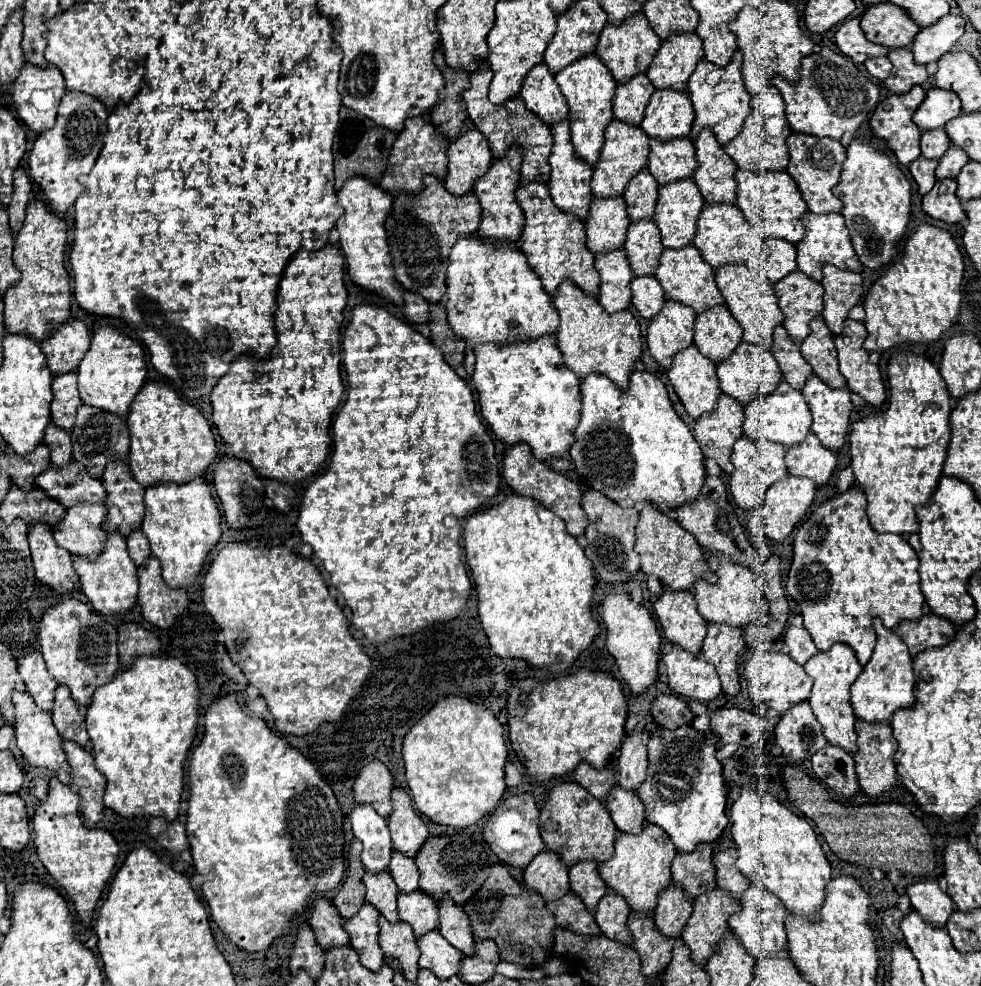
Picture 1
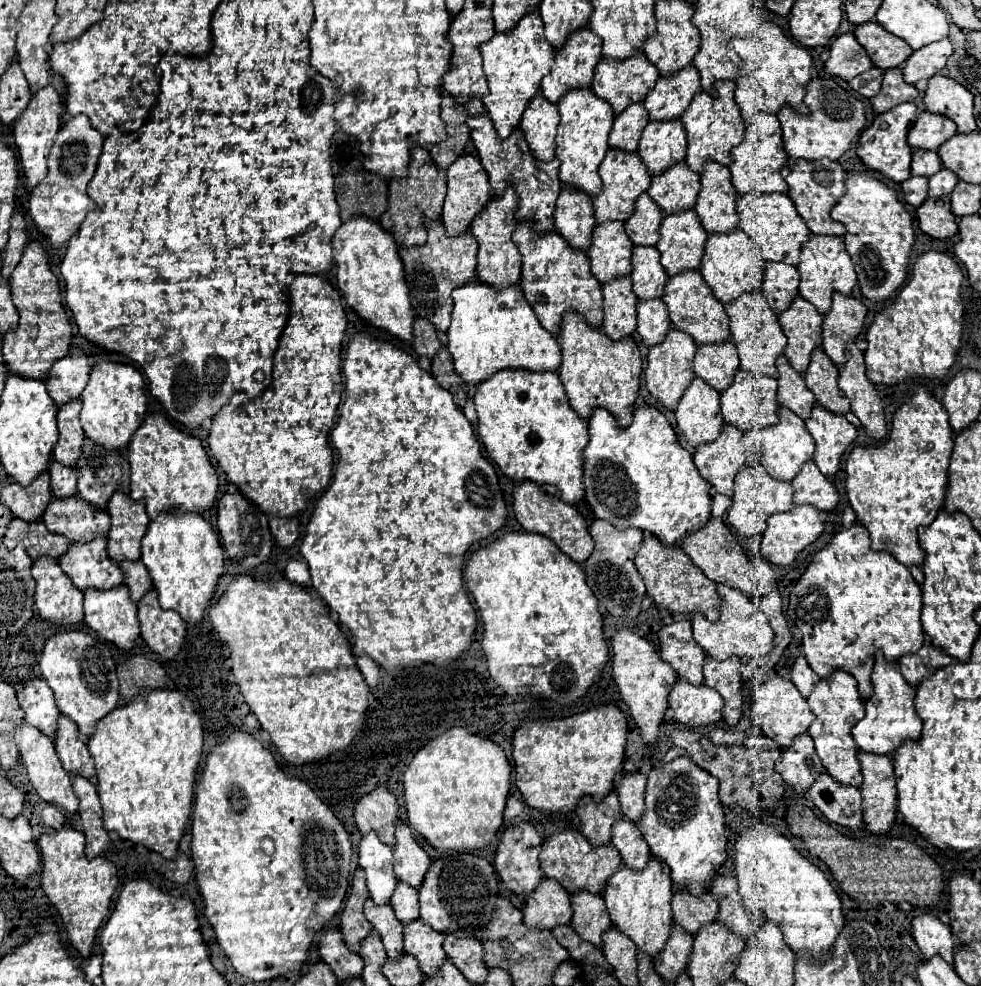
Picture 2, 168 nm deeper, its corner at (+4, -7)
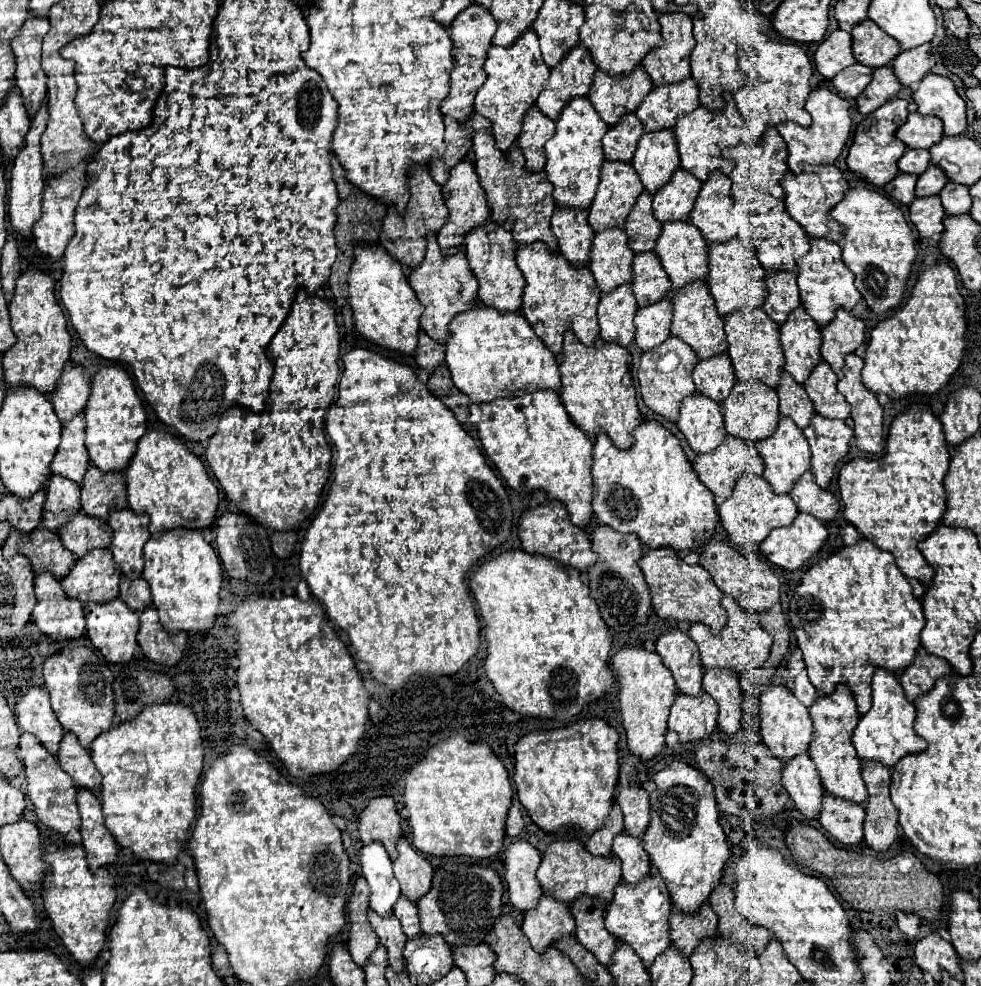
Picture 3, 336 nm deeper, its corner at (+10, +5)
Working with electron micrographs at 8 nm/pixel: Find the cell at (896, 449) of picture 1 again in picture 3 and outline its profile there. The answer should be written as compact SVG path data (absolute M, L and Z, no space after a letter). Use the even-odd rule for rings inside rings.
M915 403L891 423L885 455L851 459L839 471L845 519L875 547L893 553L907 579L917 579L925 587L931 587L933 567L925 561L917 543L939 527L947 509L943 477L949 471L949 459L941 421L929 405Z

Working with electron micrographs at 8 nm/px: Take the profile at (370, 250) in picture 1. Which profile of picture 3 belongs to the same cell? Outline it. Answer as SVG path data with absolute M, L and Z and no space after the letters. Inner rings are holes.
M355 247L355 259L349 271L349 303L353 309L355 329L361 337L383 349L415 355L423 305L411 289L401 265L383 251L383 247Z

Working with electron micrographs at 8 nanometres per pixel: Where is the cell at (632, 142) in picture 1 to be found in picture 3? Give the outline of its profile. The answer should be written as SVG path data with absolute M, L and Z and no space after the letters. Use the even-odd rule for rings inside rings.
M605 161L601 183L589 209L589 225L593 231L603 231L607 227L625 229L625 219L641 193L641 179L629 163Z

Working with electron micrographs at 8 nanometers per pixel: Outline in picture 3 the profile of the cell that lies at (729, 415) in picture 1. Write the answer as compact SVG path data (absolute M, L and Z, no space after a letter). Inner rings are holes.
M727 435L715 451L697 455L693 469L713 495L727 499L739 477L763 473L763 459L755 447Z

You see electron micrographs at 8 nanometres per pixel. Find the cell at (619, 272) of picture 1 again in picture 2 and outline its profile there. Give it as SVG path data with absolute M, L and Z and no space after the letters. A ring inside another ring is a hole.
M627 275L613 277L603 283L603 323L601 329L611 339L621 339L623 335L631 335L635 331L637 319L637 297L631 289L631 279Z

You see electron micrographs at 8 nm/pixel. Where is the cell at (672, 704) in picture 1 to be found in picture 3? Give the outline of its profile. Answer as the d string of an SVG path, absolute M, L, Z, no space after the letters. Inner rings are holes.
M699 741L697 745L697 767L715 787L717 807L721 813L735 815L741 819L751 819L753 815L771 817L789 809L789 793L781 785L781 773L785 763L775 759L771 751L761 743L757 747L745 743L725 743L725 741Z

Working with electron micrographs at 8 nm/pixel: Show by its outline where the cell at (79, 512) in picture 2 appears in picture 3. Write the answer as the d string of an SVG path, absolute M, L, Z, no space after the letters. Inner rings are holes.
M83 513L71 517L65 527L61 527L59 537L63 545L81 559L87 551L93 549L109 549L111 545L111 527L95 517L87 517Z

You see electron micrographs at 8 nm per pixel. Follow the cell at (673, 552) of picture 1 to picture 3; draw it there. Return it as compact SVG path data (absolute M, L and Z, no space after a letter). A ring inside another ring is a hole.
M645 549L645 555L639 561L639 567L645 575L645 581L651 591L653 609L663 619L675 619L675 621L689 621L689 623L705 623L711 627L711 631L717 635L727 619L725 611L721 607L721 591L713 583L709 571L705 571L701 565L687 565L679 559L679 555L671 549Z

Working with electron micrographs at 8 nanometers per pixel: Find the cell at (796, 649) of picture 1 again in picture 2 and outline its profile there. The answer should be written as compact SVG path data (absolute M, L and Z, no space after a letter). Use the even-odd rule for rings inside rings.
M797 657L793 667L791 667L791 681L795 683L795 687L801 691L803 697L809 697L813 683L817 683L817 675L813 675L813 669L809 667L805 657Z

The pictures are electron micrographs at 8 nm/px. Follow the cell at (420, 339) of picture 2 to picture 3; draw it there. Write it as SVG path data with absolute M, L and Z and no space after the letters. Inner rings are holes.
M421 331L415 361L421 369L425 369L431 375L439 365L445 363L445 345L433 341L425 331Z

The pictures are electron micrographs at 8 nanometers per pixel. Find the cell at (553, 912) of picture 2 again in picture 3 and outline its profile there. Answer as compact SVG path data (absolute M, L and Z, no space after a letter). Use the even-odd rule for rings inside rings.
M543 895L539 905L525 913L521 929L531 947L539 953L545 953L561 937L575 935L575 919L567 905L555 901L551 895Z

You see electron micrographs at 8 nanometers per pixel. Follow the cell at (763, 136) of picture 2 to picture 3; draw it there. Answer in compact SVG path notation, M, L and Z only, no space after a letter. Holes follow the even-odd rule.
M775 127L767 129L767 133L763 135L761 143L755 145L747 145L747 143L739 143L737 147L727 147L723 151L725 159L731 159L735 163L735 169L731 171L731 181L733 181L733 189L737 191L767 191L777 199L785 197L785 191L781 187L781 179L787 175L789 167L787 167L787 147L783 143L783 137L777 133Z

